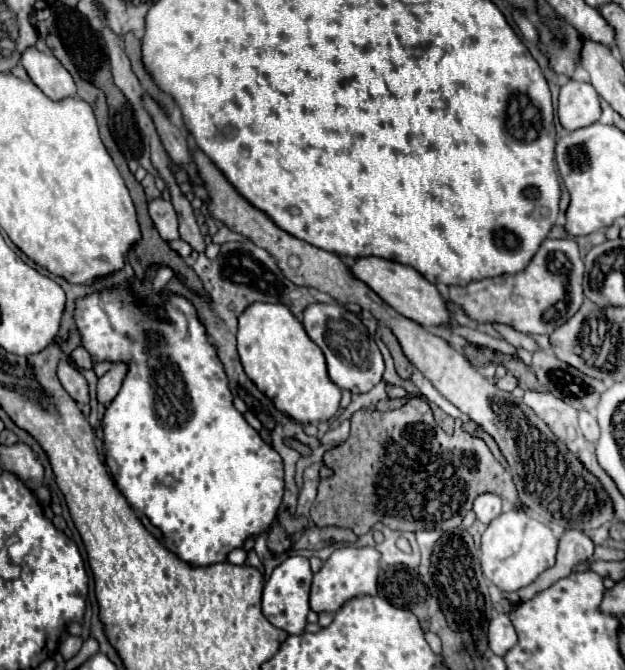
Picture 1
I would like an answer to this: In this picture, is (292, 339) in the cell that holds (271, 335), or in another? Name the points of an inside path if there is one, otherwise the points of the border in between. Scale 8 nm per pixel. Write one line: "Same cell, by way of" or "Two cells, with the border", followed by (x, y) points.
Same cell, by way of (281, 342)

